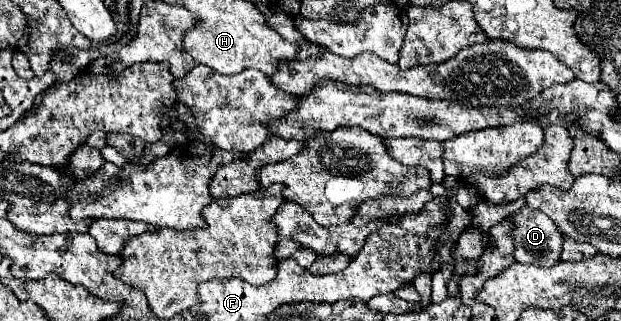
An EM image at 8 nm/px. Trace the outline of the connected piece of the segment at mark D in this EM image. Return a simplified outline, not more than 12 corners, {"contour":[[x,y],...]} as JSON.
{"contour":[[541,211],[509,217],[517,263],[553,267],[563,233]]}

